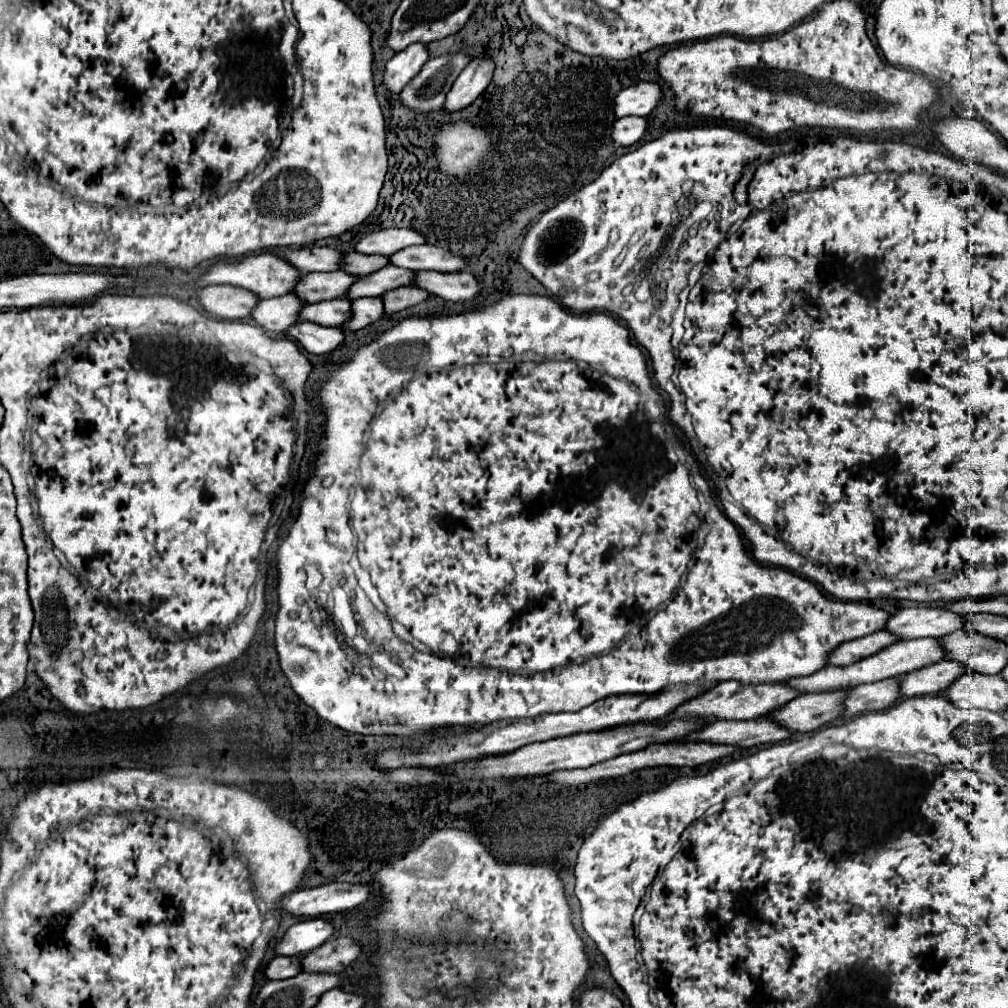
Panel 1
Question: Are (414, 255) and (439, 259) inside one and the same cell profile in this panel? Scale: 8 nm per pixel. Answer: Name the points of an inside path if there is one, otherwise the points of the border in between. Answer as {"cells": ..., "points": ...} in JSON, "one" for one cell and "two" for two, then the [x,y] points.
{"cells":"one","points":[[427,258]]}

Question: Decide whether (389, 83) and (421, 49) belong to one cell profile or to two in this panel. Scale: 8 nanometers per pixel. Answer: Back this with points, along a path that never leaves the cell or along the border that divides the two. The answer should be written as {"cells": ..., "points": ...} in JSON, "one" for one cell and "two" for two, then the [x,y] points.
{"cells":"one","points":[[398,76],[410,54]]}

